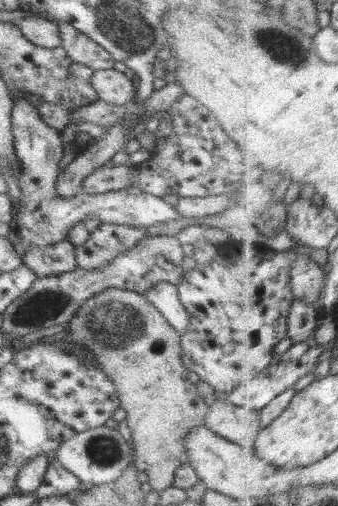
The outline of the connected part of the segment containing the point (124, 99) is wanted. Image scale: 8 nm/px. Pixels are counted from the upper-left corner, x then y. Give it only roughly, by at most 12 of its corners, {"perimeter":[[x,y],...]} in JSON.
{"perimeter":[[114,67],[93,71],[91,83],[108,104],[134,101],[135,80]]}

